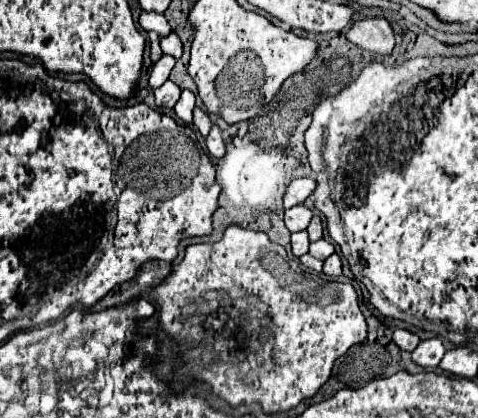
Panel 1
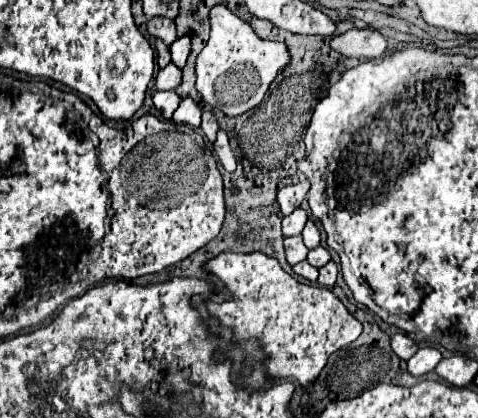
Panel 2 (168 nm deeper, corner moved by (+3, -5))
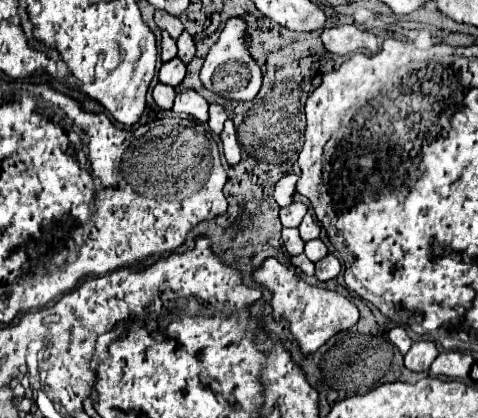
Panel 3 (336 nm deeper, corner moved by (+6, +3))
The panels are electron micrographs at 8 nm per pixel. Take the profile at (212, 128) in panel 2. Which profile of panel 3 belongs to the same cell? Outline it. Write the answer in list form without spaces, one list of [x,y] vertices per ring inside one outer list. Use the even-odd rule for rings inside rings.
[[[210,104],[210,120],[208,120],[208,126],[212,128],[214,134],[220,134],[220,132],[222,132],[226,120],[228,120],[228,116],[226,116],[224,106],[220,106],[220,104]]]

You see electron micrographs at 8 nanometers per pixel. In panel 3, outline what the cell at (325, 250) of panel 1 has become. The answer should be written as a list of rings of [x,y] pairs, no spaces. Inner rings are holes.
[[[316,238],[316,240],[306,242],[304,254],[306,254],[312,262],[318,262],[318,260],[322,260],[322,258],[328,254],[328,248],[326,248],[326,244],[324,244],[320,238]]]

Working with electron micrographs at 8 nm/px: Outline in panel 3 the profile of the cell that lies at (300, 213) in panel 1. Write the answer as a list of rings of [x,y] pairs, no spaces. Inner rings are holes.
[[[292,202],[290,206],[280,210],[282,226],[298,226],[306,214],[306,206],[302,202]]]

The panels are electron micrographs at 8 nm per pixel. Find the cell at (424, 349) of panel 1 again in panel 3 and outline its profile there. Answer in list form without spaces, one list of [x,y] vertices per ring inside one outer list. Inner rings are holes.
[[[420,340],[420,342],[412,344],[408,354],[404,356],[404,364],[412,372],[428,372],[430,364],[434,362],[436,356],[438,356],[436,344],[428,342],[428,340]]]

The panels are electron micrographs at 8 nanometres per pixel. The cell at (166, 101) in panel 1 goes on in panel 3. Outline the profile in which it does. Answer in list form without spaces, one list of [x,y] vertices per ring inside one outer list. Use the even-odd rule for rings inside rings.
[[[156,84],[156,86],[154,86],[152,96],[154,96],[156,104],[158,104],[162,110],[170,110],[170,108],[172,108],[172,104],[174,104],[174,96],[176,96],[176,92],[174,92],[174,88],[172,88],[172,86]]]

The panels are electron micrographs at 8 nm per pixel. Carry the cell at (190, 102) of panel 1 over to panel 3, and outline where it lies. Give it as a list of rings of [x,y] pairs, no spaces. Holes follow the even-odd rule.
[[[184,90],[176,96],[172,112],[178,112],[178,114],[184,112],[200,122],[206,122],[208,120],[208,106],[210,104],[196,90]]]

